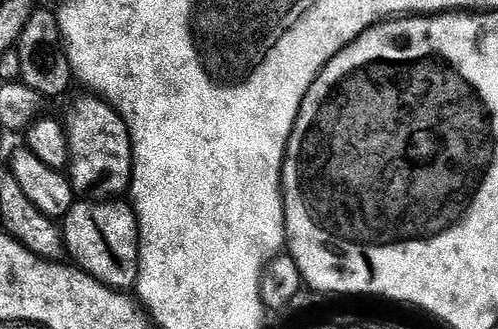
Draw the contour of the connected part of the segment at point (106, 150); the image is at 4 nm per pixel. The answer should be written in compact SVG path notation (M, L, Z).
M84 92L81 98L72 102L68 118L63 119L64 129L68 132L68 156L70 159L70 181L72 193L80 200L116 200L132 184L132 141L128 127L124 125L116 107L92 92Z

